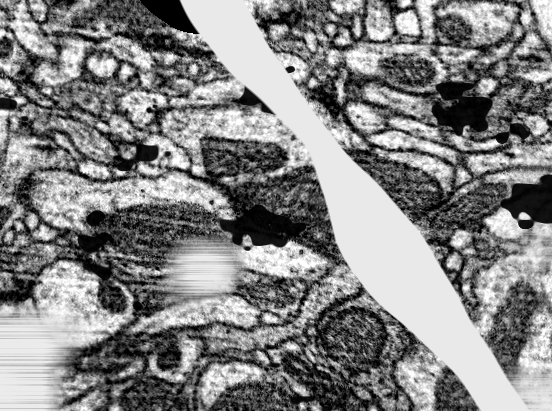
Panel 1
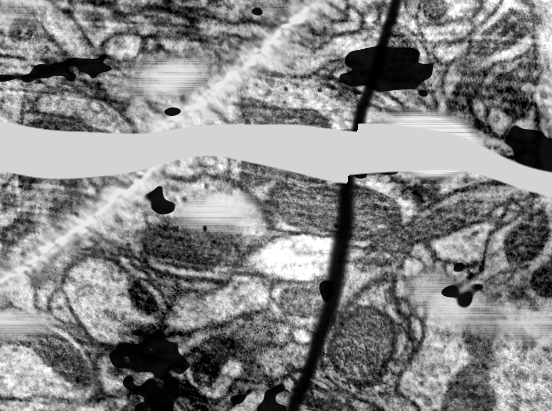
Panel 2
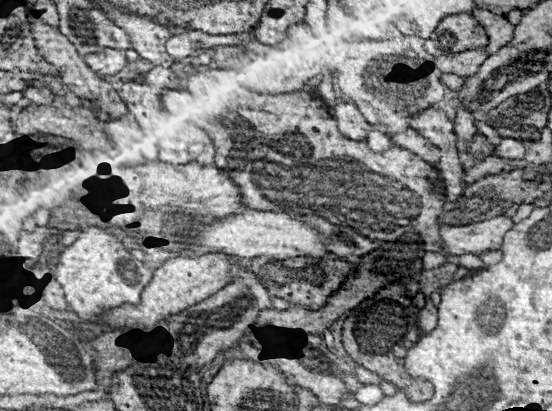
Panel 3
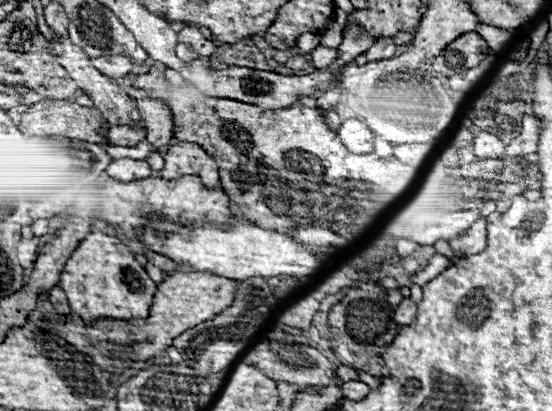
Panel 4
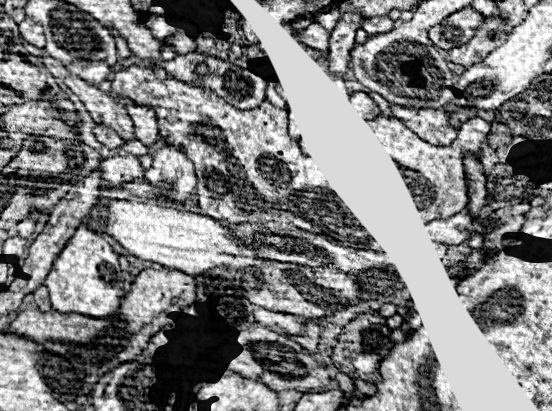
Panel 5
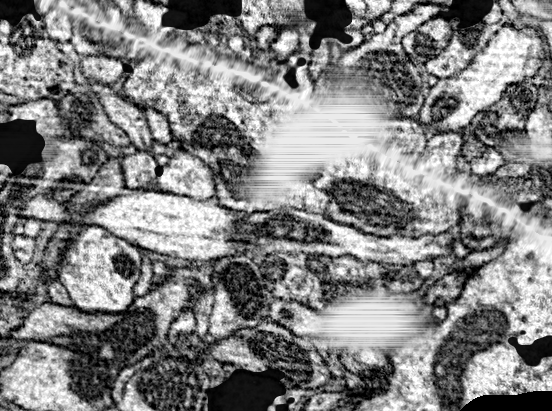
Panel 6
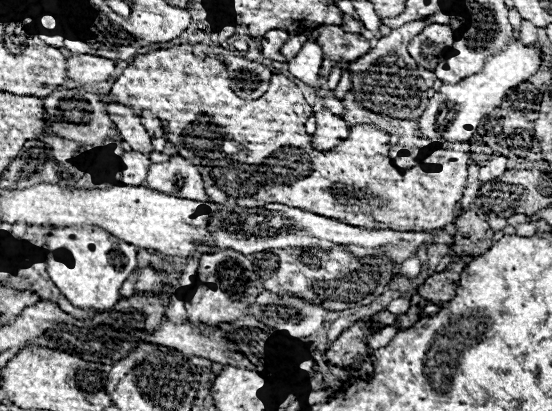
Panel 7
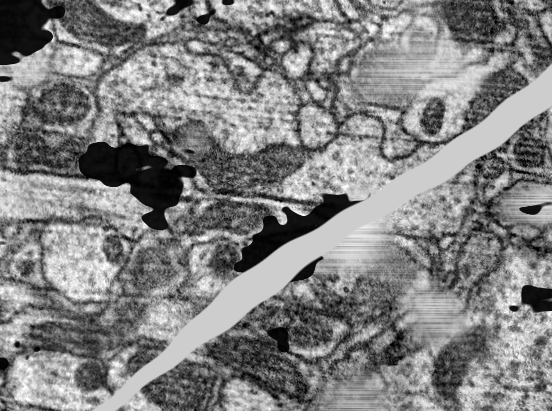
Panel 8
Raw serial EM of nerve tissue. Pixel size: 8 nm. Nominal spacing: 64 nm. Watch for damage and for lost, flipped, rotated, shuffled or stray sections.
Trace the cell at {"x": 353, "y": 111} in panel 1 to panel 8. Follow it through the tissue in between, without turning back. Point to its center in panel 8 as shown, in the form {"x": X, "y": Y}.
{"x": 317, "y": 128}

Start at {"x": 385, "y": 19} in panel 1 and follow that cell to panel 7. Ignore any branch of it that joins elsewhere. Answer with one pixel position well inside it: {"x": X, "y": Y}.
{"x": 337, "y": 46}

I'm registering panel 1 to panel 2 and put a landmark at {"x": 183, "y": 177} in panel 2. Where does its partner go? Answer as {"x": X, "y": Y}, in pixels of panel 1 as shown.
{"x": 149, "y": 177}

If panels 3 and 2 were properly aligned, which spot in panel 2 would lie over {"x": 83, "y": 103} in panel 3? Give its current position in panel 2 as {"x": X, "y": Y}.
{"x": 92, "y": 89}

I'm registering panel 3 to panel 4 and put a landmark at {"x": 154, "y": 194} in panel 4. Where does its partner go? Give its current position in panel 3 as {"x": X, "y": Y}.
{"x": 150, "y": 183}

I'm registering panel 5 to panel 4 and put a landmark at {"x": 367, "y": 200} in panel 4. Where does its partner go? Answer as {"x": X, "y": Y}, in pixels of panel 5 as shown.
{"x": 325, "y": 201}

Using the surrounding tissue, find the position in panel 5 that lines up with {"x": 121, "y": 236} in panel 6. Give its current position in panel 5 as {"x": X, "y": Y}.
{"x": 105, "y": 239}

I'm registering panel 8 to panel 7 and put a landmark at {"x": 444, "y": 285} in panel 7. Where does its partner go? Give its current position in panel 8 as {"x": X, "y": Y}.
{"x": 453, "y": 296}

